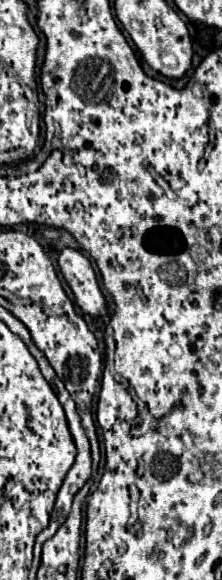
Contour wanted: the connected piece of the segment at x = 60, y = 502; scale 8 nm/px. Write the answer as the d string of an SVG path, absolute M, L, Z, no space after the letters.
M58 378L52 380L52 386L54 386L54 392L56 392L58 400L64 406L64 412L66 412L66 418L68 418L68 426L70 426L70 432L72 432L74 442L76 442L76 448L78 448L78 456L76 456L76 462L70 468L70 472L66 474L64 484L62 484L62 488L58 492L58 500L56 500L56 506L54 506L54 514L50 516L48 528L44 528L38 534L38 538L36 538L36 548L34 548L34 554L36 556L40 554L42 544L48 538L52 538L56 534L56 530L66 522L68 512L70 512L70 506L72 506L72 498L84 486L84 482L90 478L90 466L92 466L90 444L88 444L88 438L86 438L86 434L84 434L84 430L80 426L80 414L76 410L76 404L74 404L74 400L70 398L68 390L64 388L64 384Z

